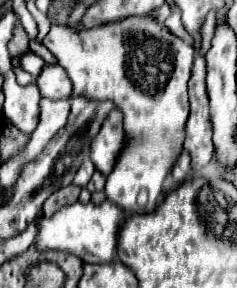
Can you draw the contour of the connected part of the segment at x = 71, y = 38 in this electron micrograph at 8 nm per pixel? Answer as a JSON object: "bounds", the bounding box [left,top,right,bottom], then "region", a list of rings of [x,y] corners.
{"bounds":[41,16,194,214],"region":[[[150,16],[126,18],[92,30],[76,31],[67,26],[52,25],[41,43],[58,58],[58,64],[68,72],[74,86],[72,98],[84,94],[94,100],[114,100],[118,110],[124,112],[124,130],[130,136],[130,144],[118,158],[112,174],[106,178],[104,192],[110,202],[114,202],[129,214],[152,212],[158,204],[162,182],[168,176],[176,156],[182,152],[184,124],[188,118],[186,82],[194,58],[192,46],[174,36],[168,28],[164,28]]]}

